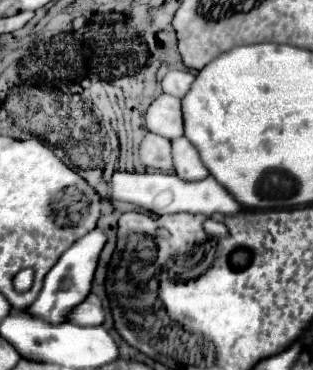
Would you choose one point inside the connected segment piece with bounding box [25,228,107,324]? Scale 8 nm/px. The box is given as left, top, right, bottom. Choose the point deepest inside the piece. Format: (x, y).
(68, 283)

